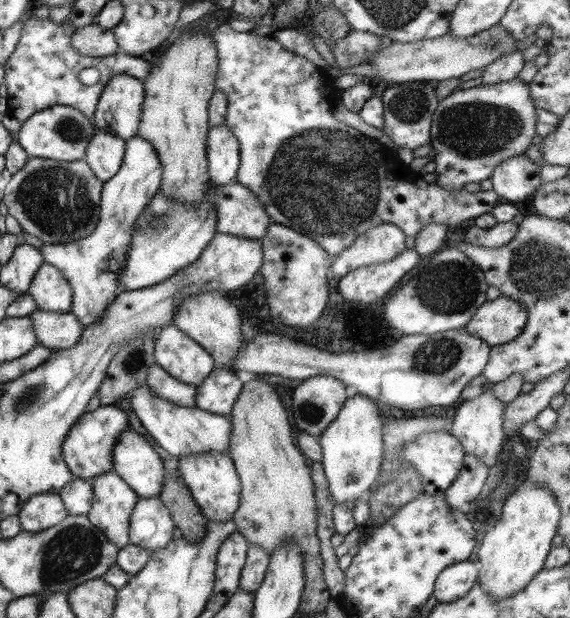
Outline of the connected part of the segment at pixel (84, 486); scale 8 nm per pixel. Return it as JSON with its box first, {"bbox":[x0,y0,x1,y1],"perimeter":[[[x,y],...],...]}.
{"bbox":[59,478,93,516],"perimeter":[[[73,478],[59,491],[61,503],[68,515],[86,516],[93,503],[93,490],[90,481]]]}

